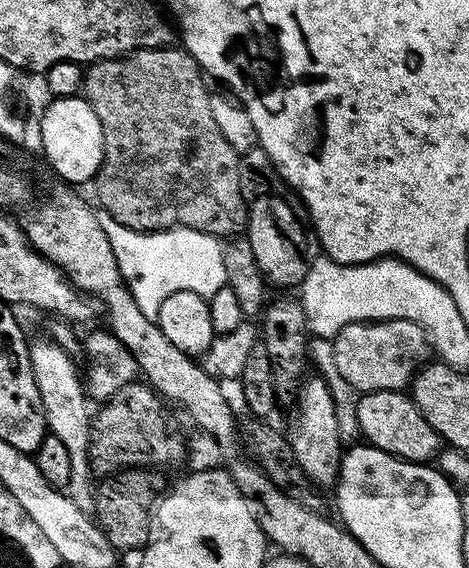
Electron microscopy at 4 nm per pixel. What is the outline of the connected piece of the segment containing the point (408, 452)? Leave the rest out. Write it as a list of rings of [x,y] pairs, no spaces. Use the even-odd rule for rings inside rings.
[[[378,390],[363,393],[356,401],[357,426],[359,435],[372,447],[386,454],[396,456],[399,460],[428,462],[441,451],[440,435],[422,418],[418,406],[412,401],[411,395],[403,391],[391,392]]]

